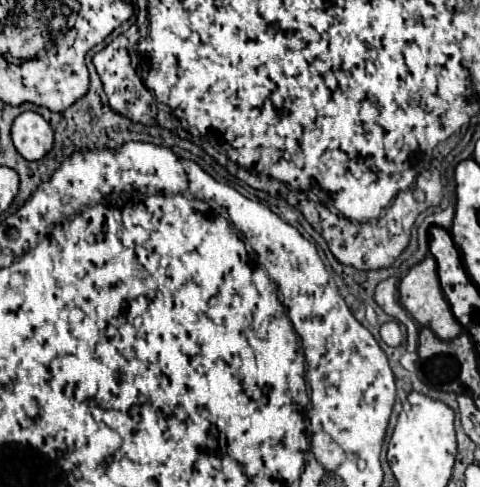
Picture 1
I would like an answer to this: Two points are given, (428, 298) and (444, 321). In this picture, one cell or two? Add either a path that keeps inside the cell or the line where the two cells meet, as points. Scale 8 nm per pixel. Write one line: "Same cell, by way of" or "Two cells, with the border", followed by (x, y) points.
Same cell, by way of (437, 309)

